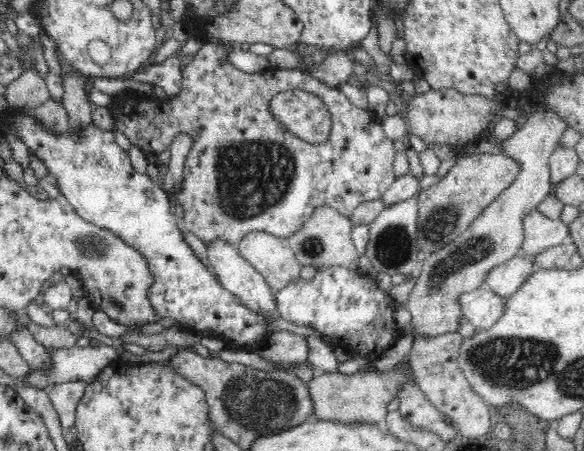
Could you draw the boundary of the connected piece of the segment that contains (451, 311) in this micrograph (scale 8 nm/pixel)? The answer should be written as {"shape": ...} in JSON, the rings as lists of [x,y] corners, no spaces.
{"shape":[[[545,107],[532,113],[517,131],[498,145],[502,147],[503,155],[520,163],[521,171],[460,236],[433,254],[422,256],[419,277],[403,301],[412,315],[409,325],[414,336],[435,337],[449,331],[458,333],[459,317],[462,315],[460,296],[479,289],[479,285],[483,286],[487,271],[521,254],[523,218],[551,193],[549,159],[567,128],[568,123],[556,111]]]}

